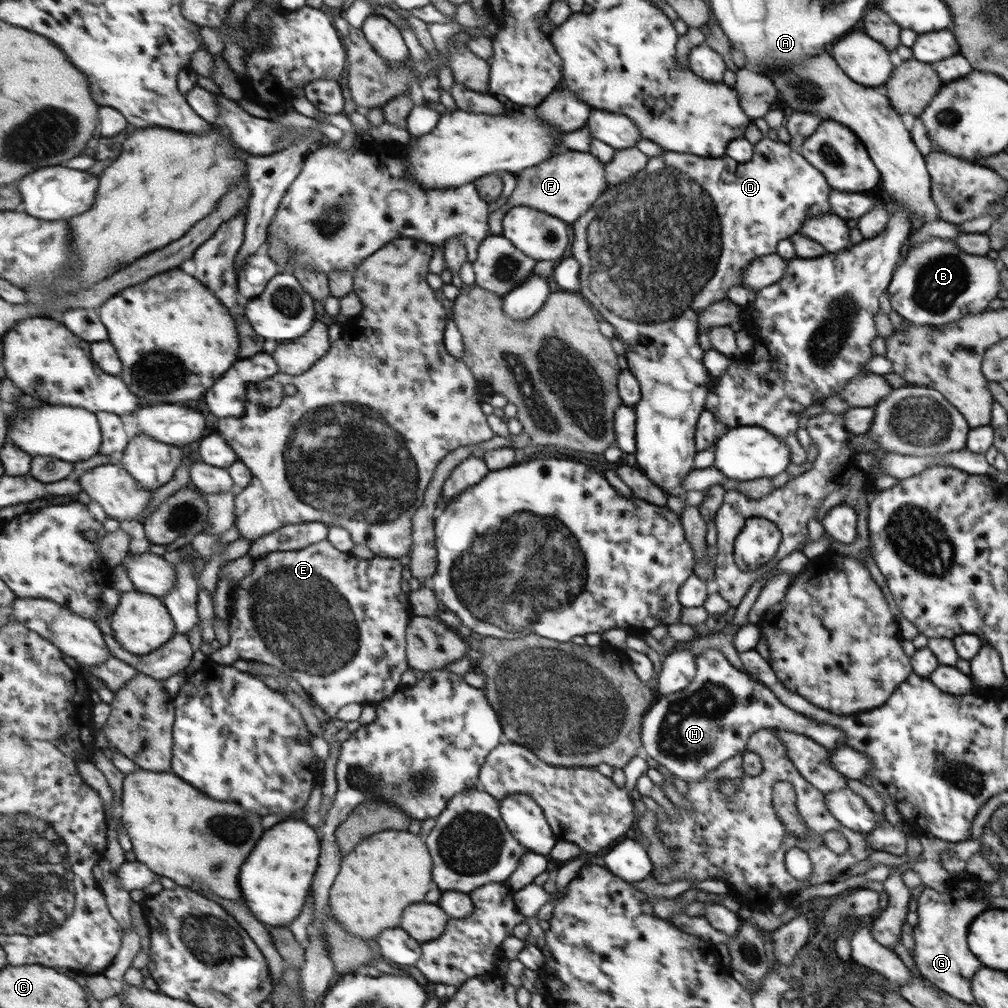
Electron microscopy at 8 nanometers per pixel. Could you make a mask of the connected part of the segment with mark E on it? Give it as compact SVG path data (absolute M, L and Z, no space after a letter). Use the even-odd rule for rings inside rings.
M329 540L311 544L301 550L275 551L255 560L253 572L242 578L233 585L233 602L231 602L231 616L228 630L230 641L227 645L217 649L210 660L222 662L224 665L232 665L236 660L245 659L257 663L265 663L277 668L289 677L297 681L310 696L310 701L322 709L326 715L326 720L322 722L323 728L330 721L337 718L339 710L347 704L374 704L377 701L389 698L399 686L399 678L405 670L405 628L407 628L407 618L409 618L409 603L407 594L401 591L399 580L402 578L402 566L397 559L371 557L369 559L359 559L351 553L343 552L335 548Z

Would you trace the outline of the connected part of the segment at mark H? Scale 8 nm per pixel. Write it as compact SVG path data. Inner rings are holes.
M706 648L695 657L697 672L694 681L677 693L661 695L642 718L644 754L667 768L670 774L675 774L686 783L701 781L710 770L729 760L733 754L742 753L750 736L759 729L778 728L805 734L825 748L840 748L846 744L845 735L840 728L817 722L787 708L767 687L751 679L746 672L739 671L722 651Z

